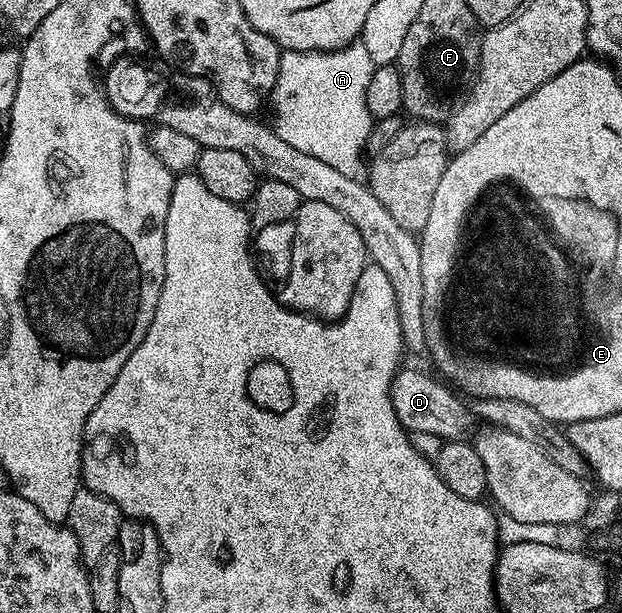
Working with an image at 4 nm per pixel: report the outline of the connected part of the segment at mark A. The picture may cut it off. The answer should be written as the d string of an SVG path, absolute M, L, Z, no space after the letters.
M356 41L348 46L341 47L340 50L282 50L281 63L279 64L279 76L273 85L273 93L271 95L271 106L273 102L273 118L271 117L271 125L273 130L287 144L299 148L299 152L308 152L310 156L315 156L319 160L331 164L331 168L336 168L338 172L343 172L343 176L351 176L352 178L361 178L363 174L363 162L361 166L361 158L365 154L365 145L367 144L367 136L371 132L375 119L367 110L367 80L371 80L373 75L373 61L371 56L367 56L367 48L361 41Z

